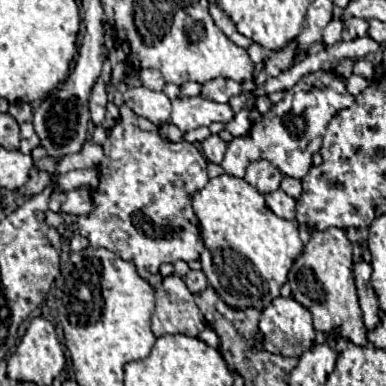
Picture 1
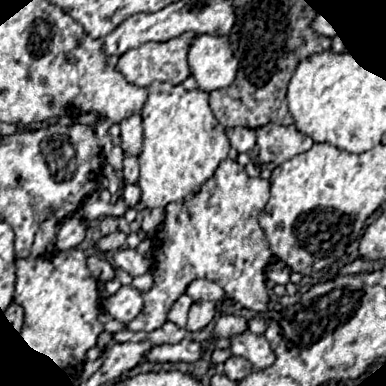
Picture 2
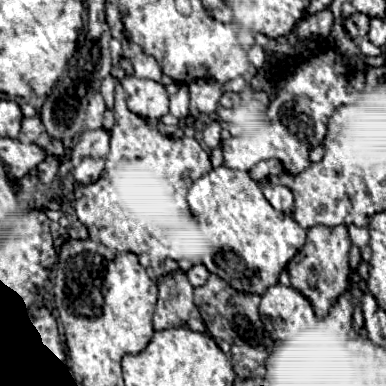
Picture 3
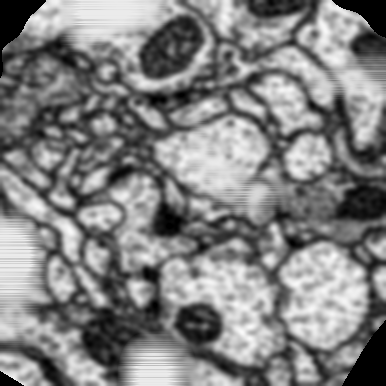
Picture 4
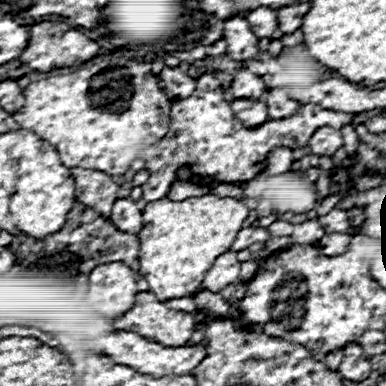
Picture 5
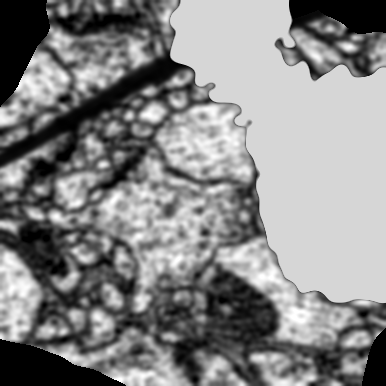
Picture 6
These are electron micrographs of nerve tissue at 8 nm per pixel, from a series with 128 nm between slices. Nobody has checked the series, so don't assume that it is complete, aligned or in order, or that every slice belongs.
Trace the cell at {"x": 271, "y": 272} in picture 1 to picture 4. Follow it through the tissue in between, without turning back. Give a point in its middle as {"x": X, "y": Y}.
{"x": 220, "y": 158}

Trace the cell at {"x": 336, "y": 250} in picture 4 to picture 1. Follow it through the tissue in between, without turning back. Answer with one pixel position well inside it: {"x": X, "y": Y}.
{"x": 184, "y": 382}

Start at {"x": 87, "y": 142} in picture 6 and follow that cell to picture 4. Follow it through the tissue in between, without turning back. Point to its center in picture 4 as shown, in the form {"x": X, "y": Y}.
{"x": 98, "y": 180}

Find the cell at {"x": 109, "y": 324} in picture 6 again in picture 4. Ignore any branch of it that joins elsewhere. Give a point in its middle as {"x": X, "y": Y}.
{"x": 58, "y": 276}

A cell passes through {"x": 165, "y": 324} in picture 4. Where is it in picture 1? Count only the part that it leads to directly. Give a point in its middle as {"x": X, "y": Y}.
{"x": 107, "y": 312}

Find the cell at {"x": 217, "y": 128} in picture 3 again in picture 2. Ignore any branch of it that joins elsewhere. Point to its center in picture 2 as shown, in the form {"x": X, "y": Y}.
{"x": 107, "y": 243}

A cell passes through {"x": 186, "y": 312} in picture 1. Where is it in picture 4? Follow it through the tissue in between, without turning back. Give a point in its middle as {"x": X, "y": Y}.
{"x": 273, "y": 246}

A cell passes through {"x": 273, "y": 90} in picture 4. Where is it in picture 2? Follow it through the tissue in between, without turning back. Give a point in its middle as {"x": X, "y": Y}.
{"x": 165, "y": 61}

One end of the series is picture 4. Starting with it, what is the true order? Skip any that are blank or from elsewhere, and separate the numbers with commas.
4, 5, 2, 6, 3, 1

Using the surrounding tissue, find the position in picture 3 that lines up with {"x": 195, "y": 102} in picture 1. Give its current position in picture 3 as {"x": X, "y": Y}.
{"x": 195, "y": 102}

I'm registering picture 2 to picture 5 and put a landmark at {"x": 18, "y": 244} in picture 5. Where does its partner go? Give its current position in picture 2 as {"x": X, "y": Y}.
{"x": 308, "y": 52}

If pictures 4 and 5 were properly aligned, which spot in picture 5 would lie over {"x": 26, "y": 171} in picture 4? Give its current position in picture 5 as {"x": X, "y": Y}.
{"x": 342, "y": 115}

